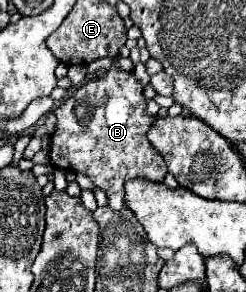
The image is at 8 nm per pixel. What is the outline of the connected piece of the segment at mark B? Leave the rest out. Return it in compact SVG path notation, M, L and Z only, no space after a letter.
M113 61L103 65L103 69L105 69L105 75L101 79L83 83L65 103L55 107L53 113L57 115L57 125L51 135L49 159L51 159L51 165L57 169L87 175L101 191L107 193L109 207L119 211L119 209L125 209L125 203L123 203L125 179L145 177L151 181L163 181L163 177L167 175L167 167L165 167L161 153L157 149L153 149L153 145L147 139L147 129L149 129L149 125L153 125L153 121L157 117L147 115L147 111L145 111L147 99L143 97L143 87L141 87L139 79L133 73L127 73L119 67L115 67Z

